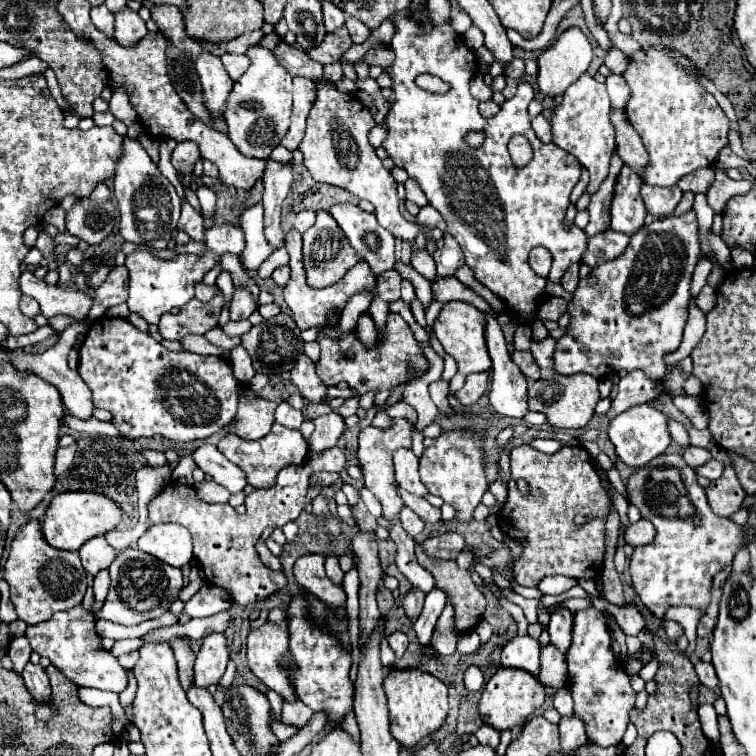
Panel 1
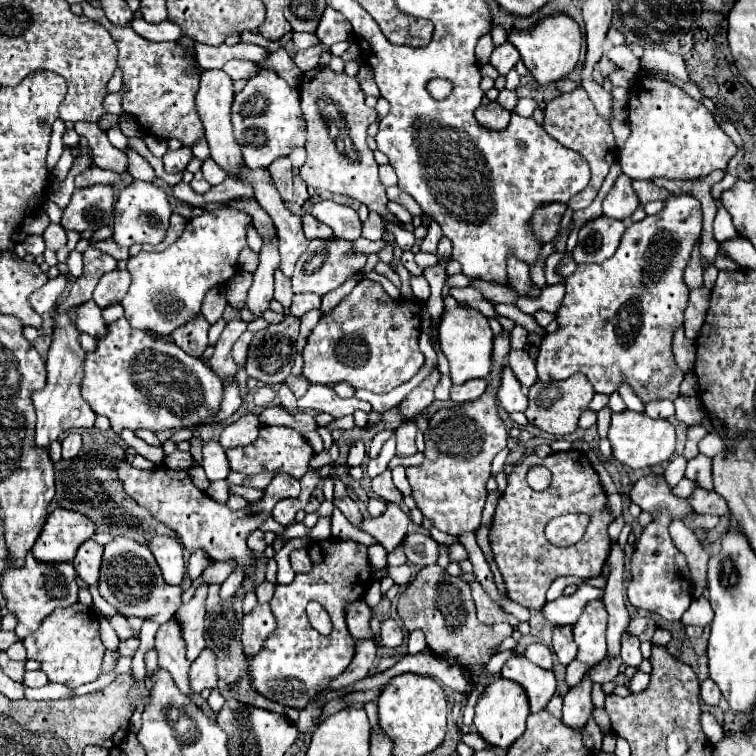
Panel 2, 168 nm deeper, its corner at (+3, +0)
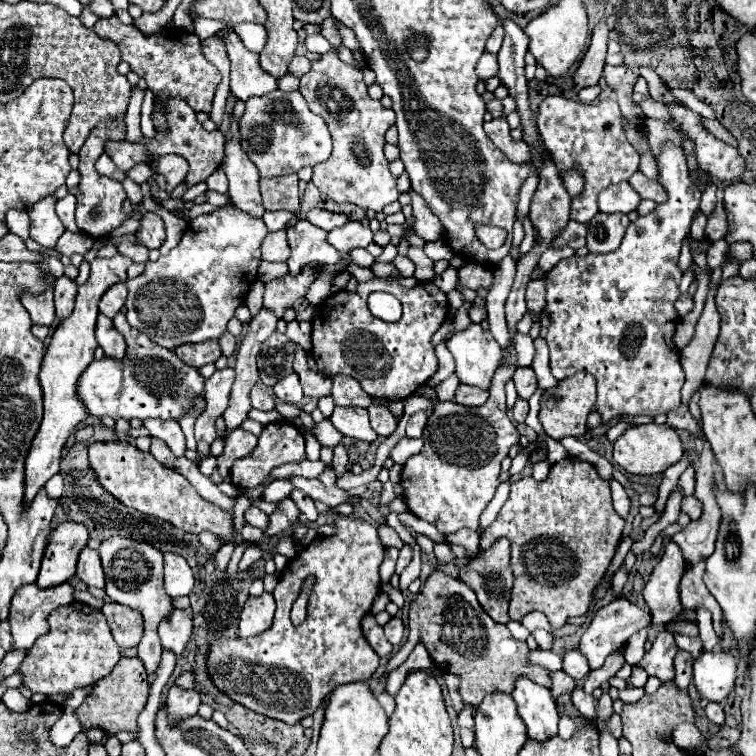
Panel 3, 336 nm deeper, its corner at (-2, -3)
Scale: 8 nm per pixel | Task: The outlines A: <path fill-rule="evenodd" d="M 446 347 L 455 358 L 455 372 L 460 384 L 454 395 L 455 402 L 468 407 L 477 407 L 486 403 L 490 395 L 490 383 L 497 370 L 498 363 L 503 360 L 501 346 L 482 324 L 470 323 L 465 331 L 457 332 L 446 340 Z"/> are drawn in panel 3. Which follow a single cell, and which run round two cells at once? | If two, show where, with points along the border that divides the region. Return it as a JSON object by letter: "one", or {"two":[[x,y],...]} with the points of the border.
{"A":{"two":[[460,384],[476,385],[489,390]]}}

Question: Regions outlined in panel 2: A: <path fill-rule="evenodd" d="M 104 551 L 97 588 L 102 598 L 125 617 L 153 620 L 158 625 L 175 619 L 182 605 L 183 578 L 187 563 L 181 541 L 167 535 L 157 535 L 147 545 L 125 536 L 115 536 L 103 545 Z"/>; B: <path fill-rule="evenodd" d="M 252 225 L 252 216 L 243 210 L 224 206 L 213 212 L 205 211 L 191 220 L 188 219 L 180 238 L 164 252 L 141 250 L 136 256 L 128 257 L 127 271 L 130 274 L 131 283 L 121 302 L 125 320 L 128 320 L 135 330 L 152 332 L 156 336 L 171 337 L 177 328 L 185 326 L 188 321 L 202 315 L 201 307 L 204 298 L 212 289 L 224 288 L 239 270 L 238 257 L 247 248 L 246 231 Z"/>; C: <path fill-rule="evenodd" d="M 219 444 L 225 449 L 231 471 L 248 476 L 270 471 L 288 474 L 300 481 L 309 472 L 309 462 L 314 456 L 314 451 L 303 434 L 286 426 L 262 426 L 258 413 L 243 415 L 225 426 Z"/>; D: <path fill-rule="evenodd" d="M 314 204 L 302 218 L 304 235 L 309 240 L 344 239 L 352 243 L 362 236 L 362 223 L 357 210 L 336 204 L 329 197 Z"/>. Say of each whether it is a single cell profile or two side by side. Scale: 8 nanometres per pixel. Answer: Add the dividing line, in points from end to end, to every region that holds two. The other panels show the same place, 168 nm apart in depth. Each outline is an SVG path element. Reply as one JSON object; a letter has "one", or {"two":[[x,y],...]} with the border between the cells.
{"A":{"two":[[147,544],[163,579],[167,583],[180,586]]},"B":"one","C":{"two":[[263,426],[259,429],[252,443],[225,449]]},"D":{"two":[[309,211],[317,219],[325,223],[336,238]]}}

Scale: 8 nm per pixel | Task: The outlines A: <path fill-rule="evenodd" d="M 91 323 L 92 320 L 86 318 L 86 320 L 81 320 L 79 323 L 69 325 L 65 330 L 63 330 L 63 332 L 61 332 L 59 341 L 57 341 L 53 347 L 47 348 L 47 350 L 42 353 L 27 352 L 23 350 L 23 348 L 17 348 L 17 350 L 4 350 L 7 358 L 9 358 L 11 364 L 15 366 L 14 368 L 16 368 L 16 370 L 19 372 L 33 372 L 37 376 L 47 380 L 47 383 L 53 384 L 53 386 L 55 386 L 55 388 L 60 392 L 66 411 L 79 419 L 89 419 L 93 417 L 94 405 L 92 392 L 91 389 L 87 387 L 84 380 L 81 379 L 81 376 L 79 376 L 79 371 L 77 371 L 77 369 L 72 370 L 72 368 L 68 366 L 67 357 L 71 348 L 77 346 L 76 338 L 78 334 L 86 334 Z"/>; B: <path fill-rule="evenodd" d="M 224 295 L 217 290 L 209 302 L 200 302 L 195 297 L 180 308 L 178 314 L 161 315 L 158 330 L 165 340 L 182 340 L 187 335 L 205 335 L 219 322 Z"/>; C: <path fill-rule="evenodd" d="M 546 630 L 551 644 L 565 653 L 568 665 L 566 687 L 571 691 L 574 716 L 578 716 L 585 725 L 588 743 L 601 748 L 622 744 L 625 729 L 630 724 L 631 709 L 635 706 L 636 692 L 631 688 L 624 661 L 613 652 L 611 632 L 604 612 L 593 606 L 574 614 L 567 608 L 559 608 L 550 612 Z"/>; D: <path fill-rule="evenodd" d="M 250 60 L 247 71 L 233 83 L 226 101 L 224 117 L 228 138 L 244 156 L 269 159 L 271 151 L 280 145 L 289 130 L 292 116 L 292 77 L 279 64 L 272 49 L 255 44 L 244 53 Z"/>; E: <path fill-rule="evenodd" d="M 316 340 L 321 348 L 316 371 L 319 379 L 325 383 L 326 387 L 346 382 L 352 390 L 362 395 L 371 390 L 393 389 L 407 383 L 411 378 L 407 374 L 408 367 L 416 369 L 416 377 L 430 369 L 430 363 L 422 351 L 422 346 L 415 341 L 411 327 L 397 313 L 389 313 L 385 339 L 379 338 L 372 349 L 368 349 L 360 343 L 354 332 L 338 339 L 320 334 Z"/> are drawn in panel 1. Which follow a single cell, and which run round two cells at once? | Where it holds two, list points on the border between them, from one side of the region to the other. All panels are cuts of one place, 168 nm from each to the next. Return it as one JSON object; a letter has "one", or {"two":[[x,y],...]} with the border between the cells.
{"A":"one","B":"one","C":{"two":[[574,614],[572,616],[571,638],[565,652]]},"D":"one","E":"one"}

